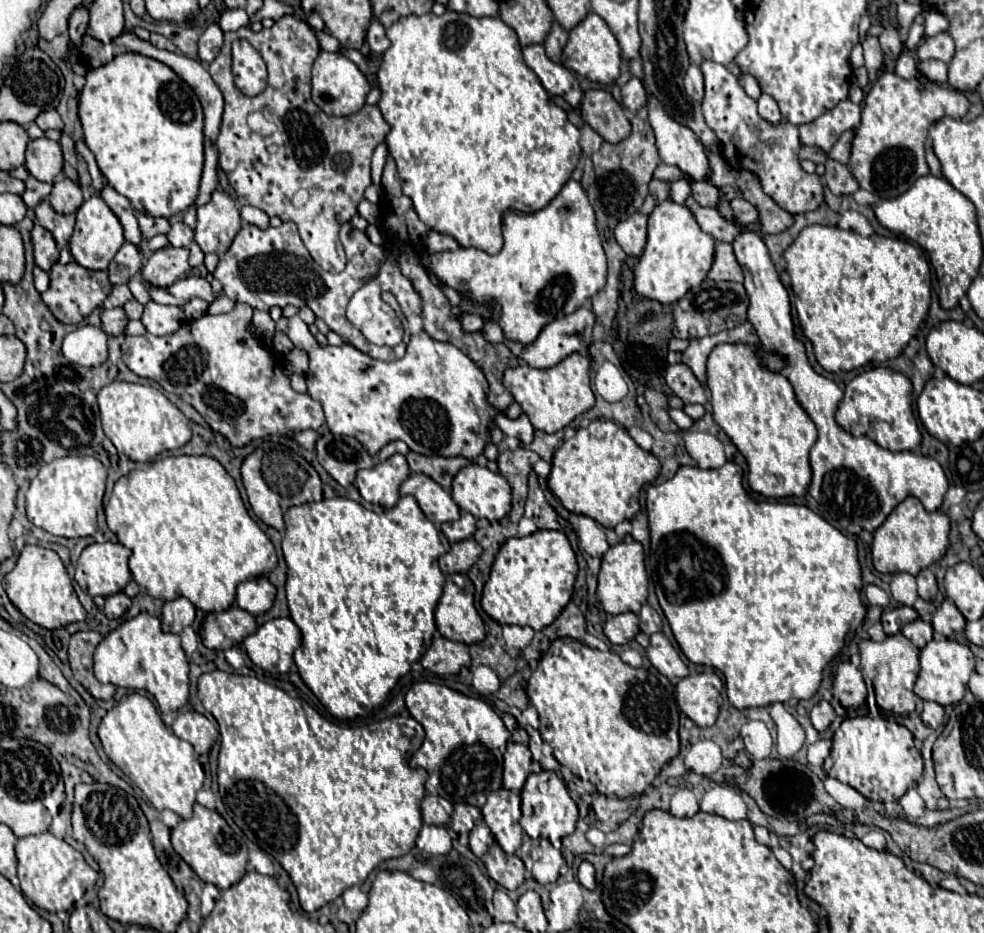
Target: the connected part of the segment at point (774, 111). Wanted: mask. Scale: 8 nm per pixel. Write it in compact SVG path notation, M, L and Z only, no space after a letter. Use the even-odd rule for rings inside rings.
M761 94L761 98L757 100L757 104L759 104L759 114L761 114L763 120L767 120L767 122L771 122L775 126L781 122L781 114L779 114L777 102L771 96Z

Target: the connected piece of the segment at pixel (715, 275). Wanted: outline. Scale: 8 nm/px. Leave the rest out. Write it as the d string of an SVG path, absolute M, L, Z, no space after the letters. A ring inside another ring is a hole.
M727 242L715 244L715 258L713 258L713 266L711 266L707 278L743 282L743 272L741 272L739 262L735 260L731 244L727 244Z

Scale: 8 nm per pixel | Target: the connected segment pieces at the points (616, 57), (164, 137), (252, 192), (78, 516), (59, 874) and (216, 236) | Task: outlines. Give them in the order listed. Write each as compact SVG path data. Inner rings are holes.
M589 12L573 30L569 30L569 40L563 48L561 64L575 74L589 78L599 84L613 84L621 72L621 48L617 44L615 34L609 30L605 20L595 12Z
M127 52L89 70L85 74L85 86L79 92L79 122L85 132L85 144L95 154L107 184L129 198L135 210L169 218L195 202L204 164L203 114L195 92L169 66Z
M283 16L271 28L263 28L261 32L253 32L251 28L239 28L237 32L227 32L219 56L209 64L209 72L225 98L225 112L223 112L221 132L217 138L217 150L219 150L219 166L227 174L229 184L233 186L237 194L237 202L241 206L247 204L255 206L263 210L267 216L279 216L281 220L295 222L299 228L299 236L305 248L309 250L309 254L313 256L313 260L317 260L317 264L321 264L321 268L325 268L327 272L341 272L345 268L345 250L339 240L339 228L357 214L357 206L363 200L365 188L371 186L371 156L373 150L389 134L389 124L385 124L381 110L377 106L367 104L361 108L361 112L355 112L351 116L329 116L311 100L311 68L319 52L321 46L317 34L307 24L307 20L299 20L295 16ZM235 38L249 40L259 50L259 54L267 64L269 86L259 96L253 98L243 96L233 84L233 74L229 72L229 52L231 52L231 42ZM253 112L261 112L265 120L275 124L275 132L263 136L261 132L251 130L247 118ZM299 188L309 190L309 200L301 208L295 208L293 196Z
M67 456L45 464L41 472L31 480L25 494L29 520L63 538L93 536L97 530L97 512L102 507L106 489L107 470L93 456Z
M51 832L19 838L15 852L19 862L17 872L19 872L23 894L37 908L43 908L47 912L71 910L84 893L96 884L97 872L85 862L83 854L71 848L65 840L55 838Z
M215 190L211 200L197 208L197 226L195 242L199 248L209 254L223 256L229 250L235 234L241 228L241 210L237 202L223 190Z

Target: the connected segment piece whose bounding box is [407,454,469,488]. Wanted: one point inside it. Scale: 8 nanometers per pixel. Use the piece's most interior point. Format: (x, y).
(442, 470)

